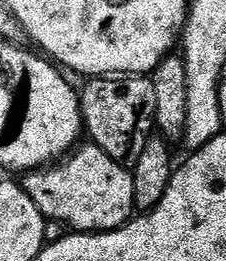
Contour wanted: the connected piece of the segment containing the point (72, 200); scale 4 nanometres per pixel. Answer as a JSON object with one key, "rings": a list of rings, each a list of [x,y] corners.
{"rings":[[[84,143],[67,159],[27,174],[22,184],[45,222],[59,223],[78,233],[109,233],[127,225],[137,212],[132,170],[114,163],[97,145]]]}

